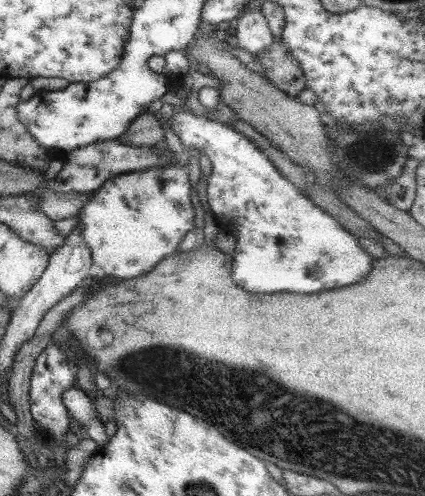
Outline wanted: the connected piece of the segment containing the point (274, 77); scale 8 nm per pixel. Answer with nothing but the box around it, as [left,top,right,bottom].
[252,37,306,98]

